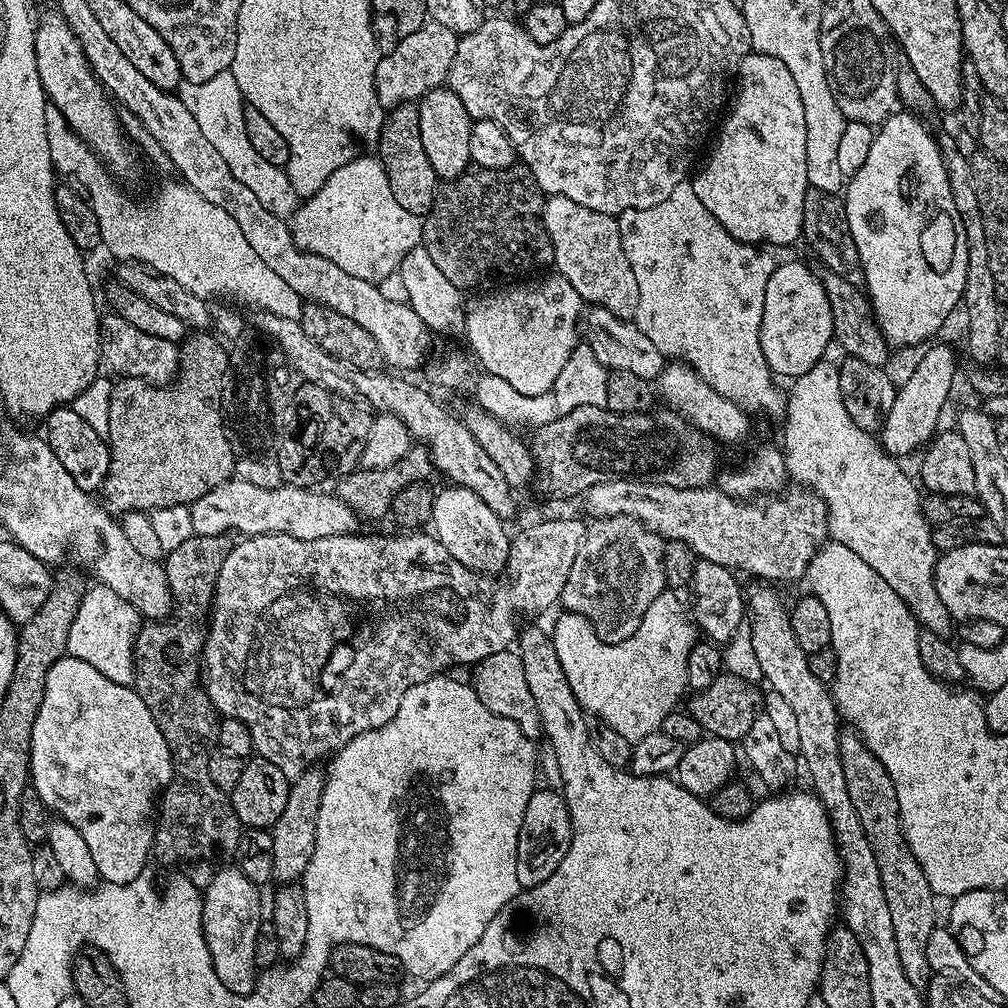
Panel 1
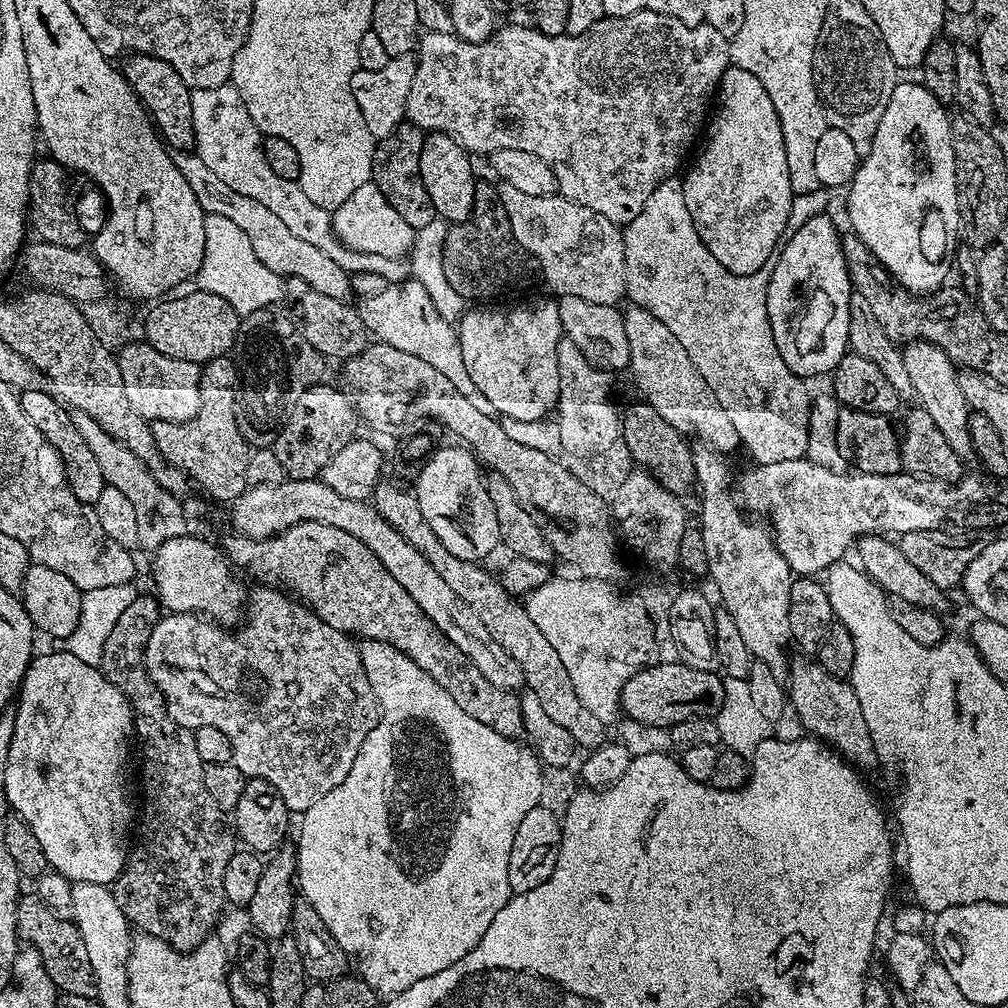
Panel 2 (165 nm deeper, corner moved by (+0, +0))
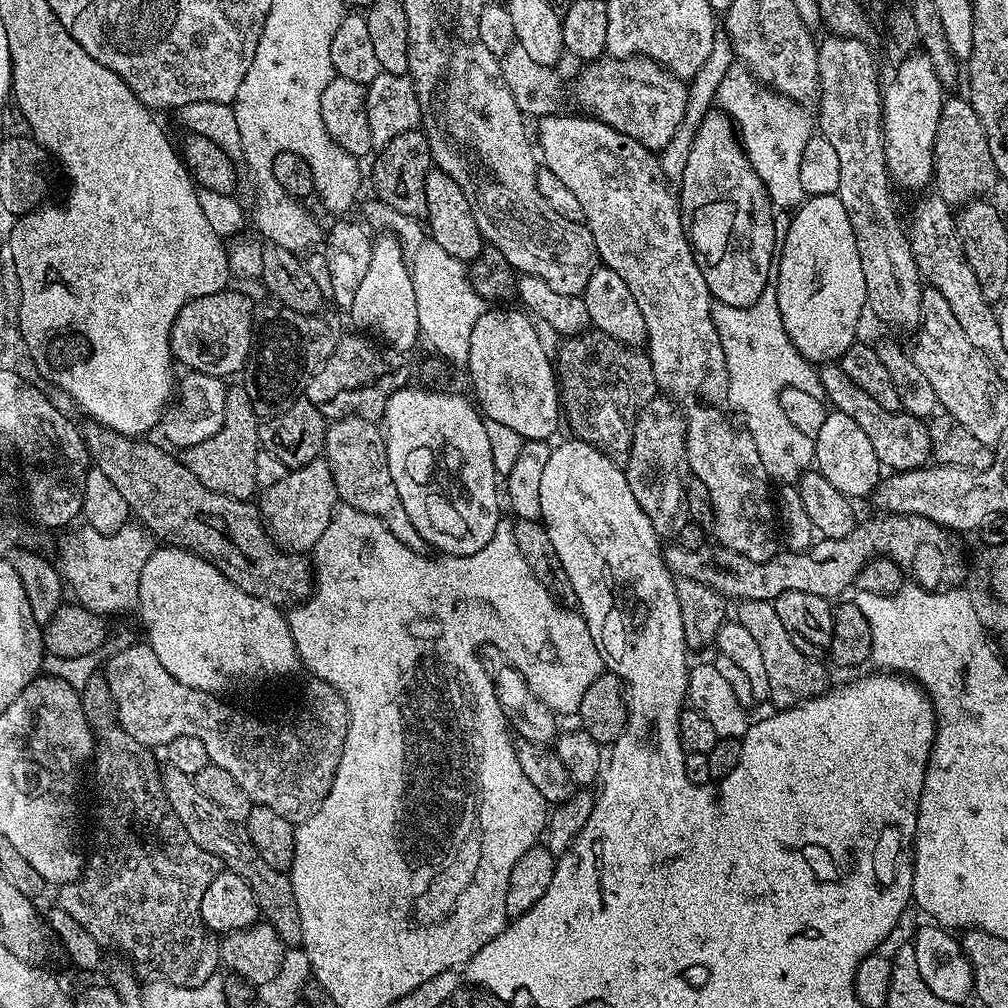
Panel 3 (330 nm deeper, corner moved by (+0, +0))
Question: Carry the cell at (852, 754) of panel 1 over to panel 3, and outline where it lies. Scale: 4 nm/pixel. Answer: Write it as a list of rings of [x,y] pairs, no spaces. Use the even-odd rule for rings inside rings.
[[[742,600],[735,605],[734,618],[746,630],[750,630],[758,650],[762,650],[762,662],[766,665],[766,678],[770,682],[768,700],[776,703],[777,709],[793,708],[811,696],[819,696],[829,687],[828,672],[820,665],[821,661],[815,656],[802,654],[798,646],[786,634],[786,626],[778,618],[775,603],[770,600]]]

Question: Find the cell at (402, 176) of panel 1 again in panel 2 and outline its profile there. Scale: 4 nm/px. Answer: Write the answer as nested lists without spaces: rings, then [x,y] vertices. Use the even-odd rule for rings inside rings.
[[[405,122],[397,126],[386,138],[382,138],[376,145],[374,162],[372,163],[371,183],[382,190],[386,202],[398,210],[398,214],[413,230],[429,225],[437,219],[434,202],[430,202],[430,194],[426,194],[426,186],[422,186],[422,146],[424,145],[425,129],[418,125]]]

